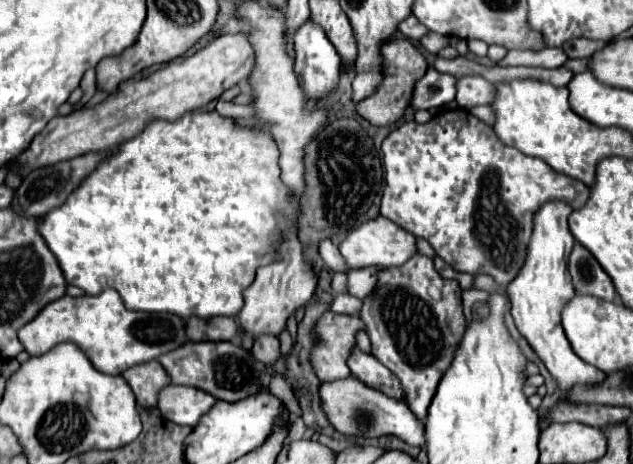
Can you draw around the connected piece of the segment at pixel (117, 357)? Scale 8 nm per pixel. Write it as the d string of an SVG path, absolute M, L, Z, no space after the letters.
M107 288L97 296L63 296L53 300L41 310L41 314L37 314L37 318L33 318L33 322L21 326L17 336L29 356L41 356L59 342L75 342L97 370L111 376L121 374L135 364L155 360L159 354L171 352L187 342L185 324L179 316L127 310L121 296L113 288Z

